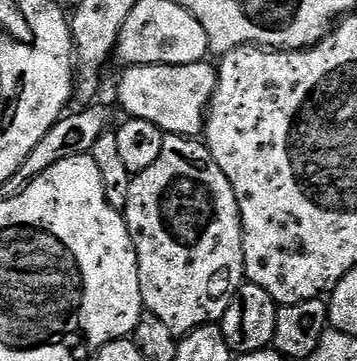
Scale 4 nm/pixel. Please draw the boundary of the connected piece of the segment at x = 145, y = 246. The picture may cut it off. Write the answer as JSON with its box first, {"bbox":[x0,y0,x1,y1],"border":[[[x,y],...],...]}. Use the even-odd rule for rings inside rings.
{"bbox":[122,136,245,339],"border":[[[164,136],[161,155],[153,167],[134,174],[129,187],[129,203],[122,209],[127,230],[137,251],[137,271],[143,308],[157,315],[177,339],[202,325],[222,322],[233,295],[245,283],[243,275],[243,224],[225,171],[217,167],[202,140]]]}

